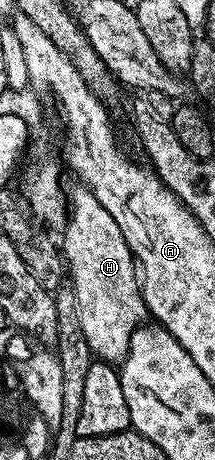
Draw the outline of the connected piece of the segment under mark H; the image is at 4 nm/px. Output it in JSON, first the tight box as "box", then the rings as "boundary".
{"box":[61,187,148,363],"boundary":[[[85,187],[68,193],[68,216],[62,231],[61,259],[68,270],[69,284],[75,291],[76,315],[88,347],[95,358],[107,363],[121,362],[132,335],[148,317],[134,253],[120,227],[116,227],[116,219],[100,207],[100,199]]]}

